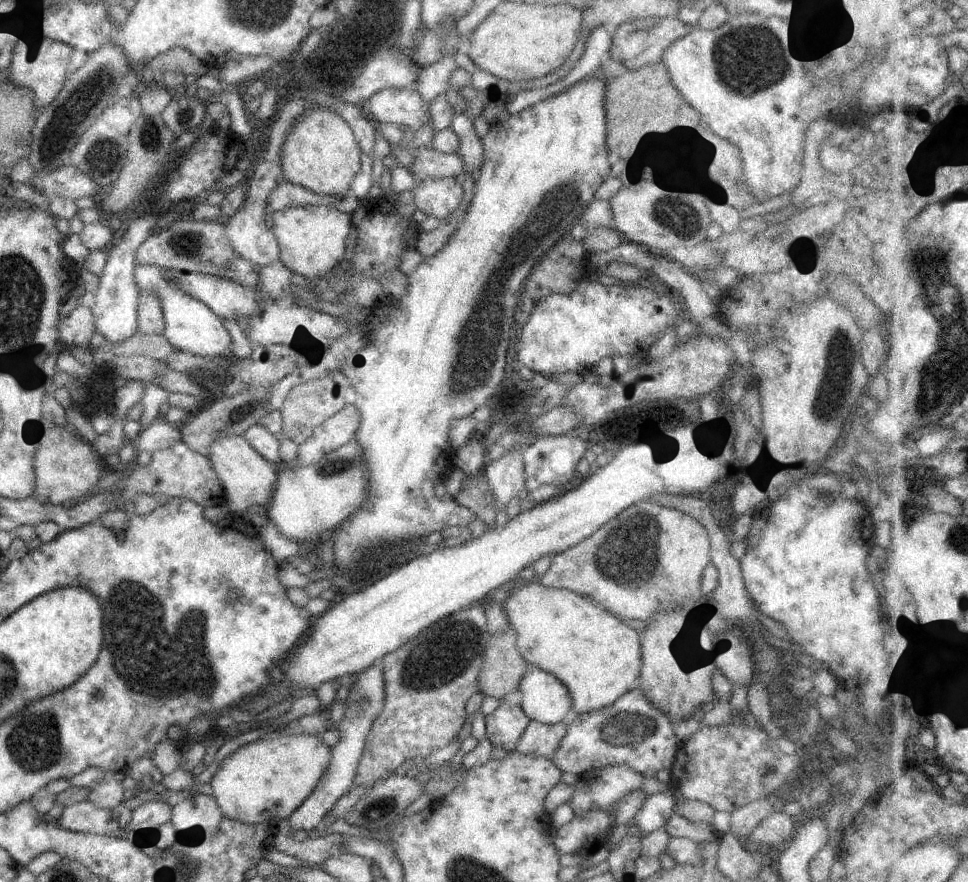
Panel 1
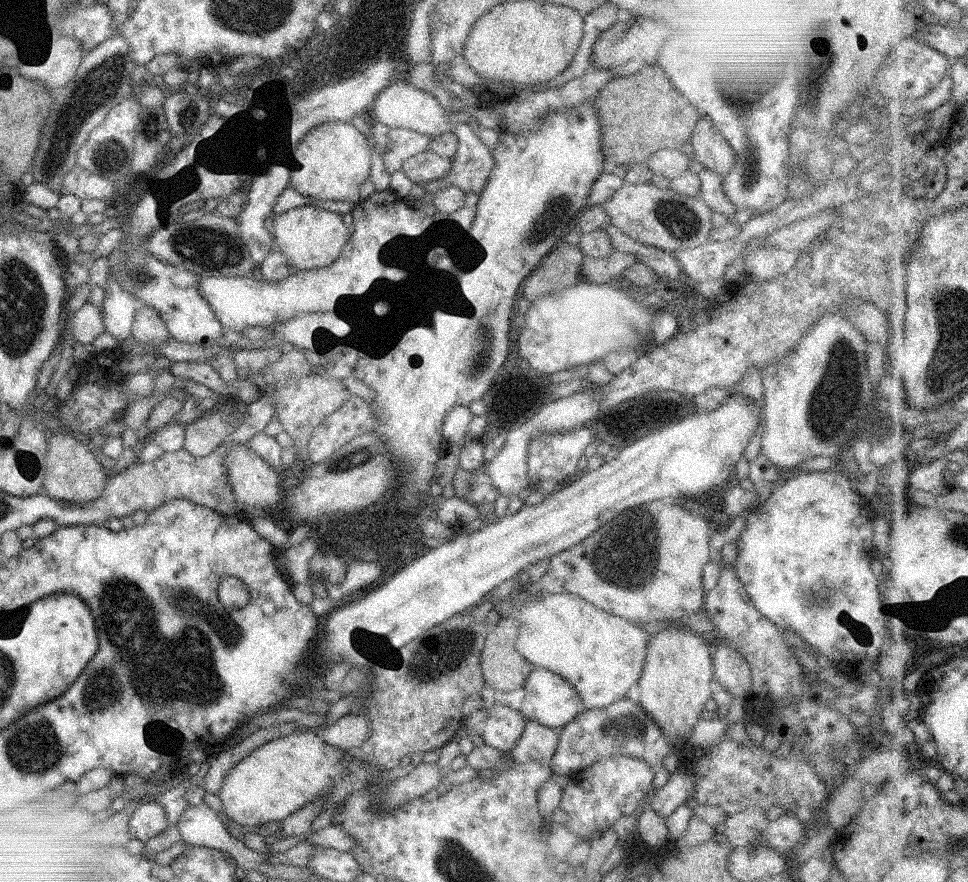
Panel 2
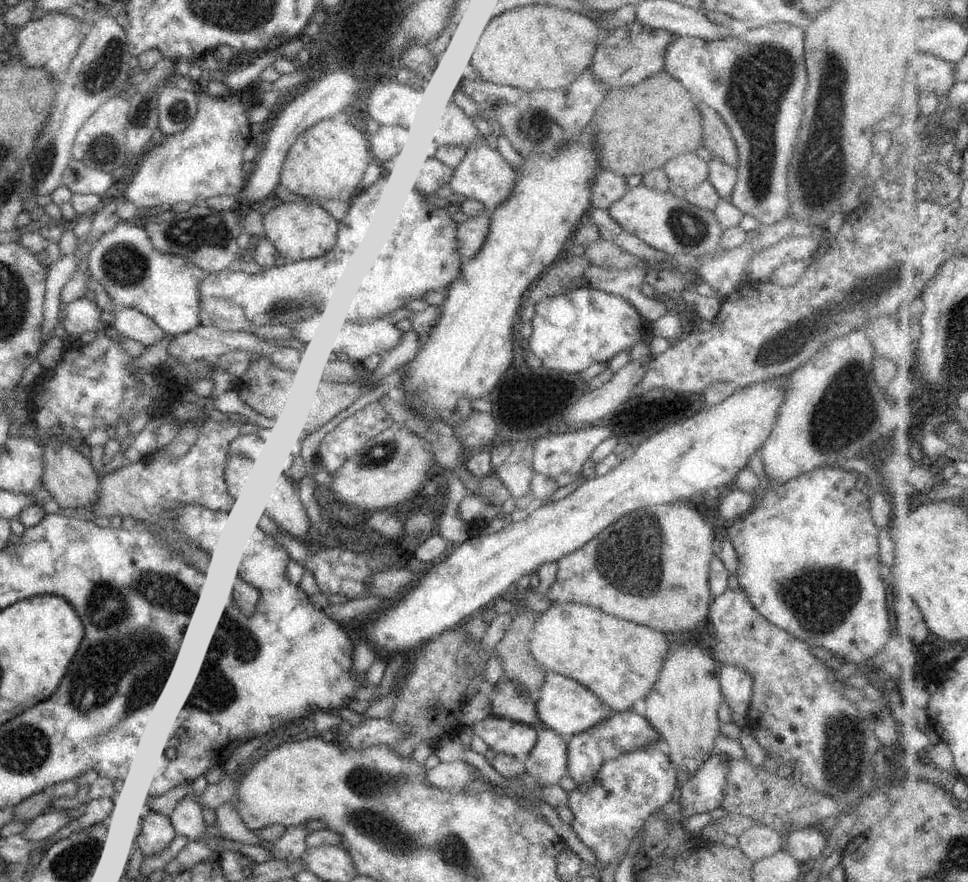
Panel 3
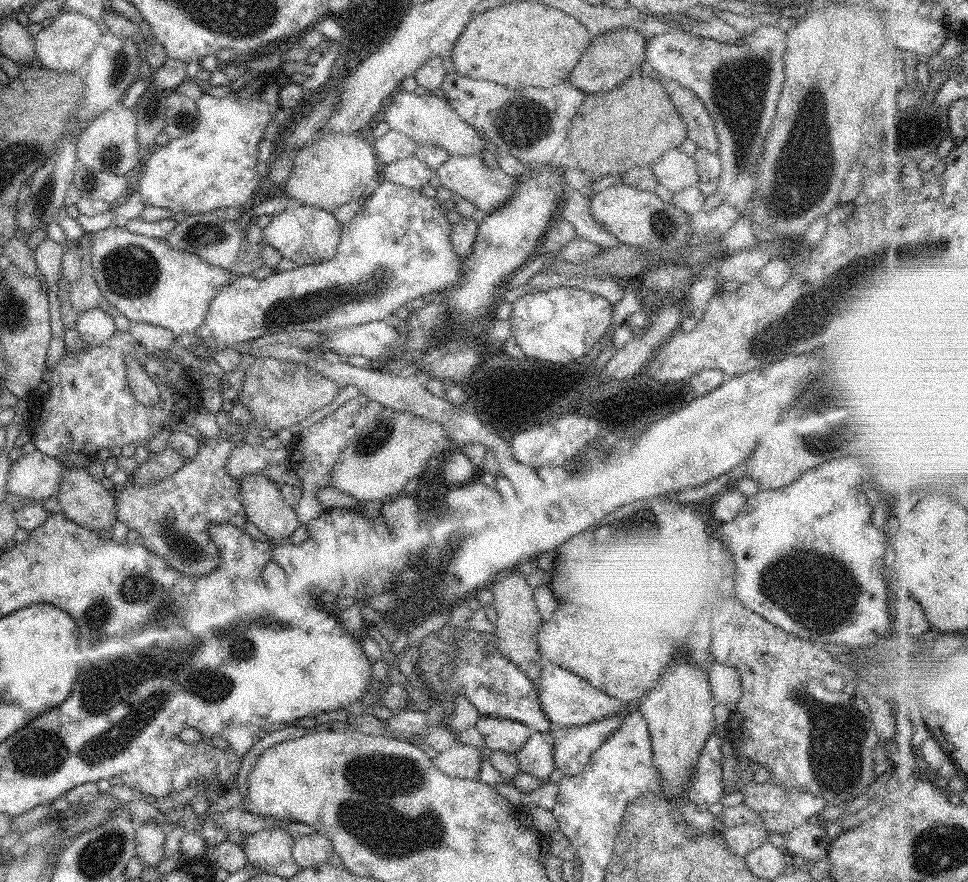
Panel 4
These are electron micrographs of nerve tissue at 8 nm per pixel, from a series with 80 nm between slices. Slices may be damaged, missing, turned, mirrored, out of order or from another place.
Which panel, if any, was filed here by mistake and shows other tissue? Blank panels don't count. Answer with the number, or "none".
none

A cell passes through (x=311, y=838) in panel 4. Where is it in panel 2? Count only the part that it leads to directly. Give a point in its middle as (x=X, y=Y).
(x=339, y=866)

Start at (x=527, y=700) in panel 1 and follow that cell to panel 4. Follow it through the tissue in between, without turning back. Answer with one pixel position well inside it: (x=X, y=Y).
(x=566, y=701)

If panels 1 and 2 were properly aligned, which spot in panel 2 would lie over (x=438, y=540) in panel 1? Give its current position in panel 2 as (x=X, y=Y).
(x=438, y=540)

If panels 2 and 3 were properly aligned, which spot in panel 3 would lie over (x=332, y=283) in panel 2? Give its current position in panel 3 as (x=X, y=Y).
(x=323, y=279)

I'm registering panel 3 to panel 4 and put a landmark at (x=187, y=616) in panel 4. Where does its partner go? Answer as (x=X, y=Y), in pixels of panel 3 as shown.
(x=181, y=607)

